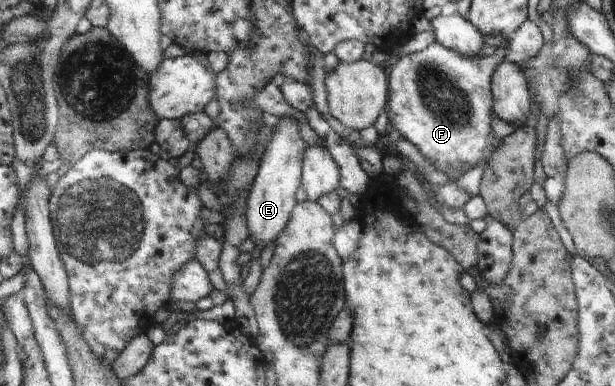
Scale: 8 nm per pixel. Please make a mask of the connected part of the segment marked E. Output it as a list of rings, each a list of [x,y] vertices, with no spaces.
[[[282,120],[274,130],[278,132],[260,157],[256,180],[248,192],[248,210],[245,217],[249,222],[249,238],[261,249],[270,242],[276,243],[282,230],[289,225],[290,212],[297,205],[296,190],[303,186],[302,158],[305,157],[306,143],[301,137],[298,124],[292,120]]]

